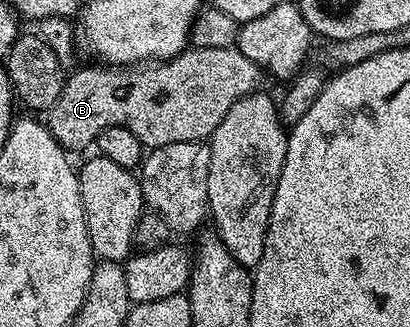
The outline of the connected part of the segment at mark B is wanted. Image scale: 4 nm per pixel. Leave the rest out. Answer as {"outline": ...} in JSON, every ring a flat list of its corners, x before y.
{"outline":[[187,47,171,57,169,61,139,63,133,67,111,67,105,63,93,63,87,69,78,69,67,76,60,91,60,99,52,103,48,111,50,134,67,151,86,149,97,142,100,131,108,127,128,127,143,147,159,149,168,143,185,141,206,141,220,127,220,119,228,115,232,103,241,97,248,97,259,88,258,80,264,77,252,59,248,59,238,48]]}

